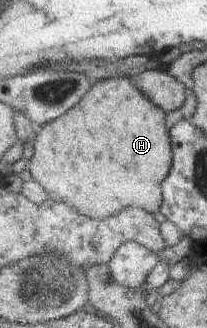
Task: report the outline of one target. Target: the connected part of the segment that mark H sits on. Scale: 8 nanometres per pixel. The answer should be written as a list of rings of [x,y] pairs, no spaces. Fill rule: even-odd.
[[[109,78],[94,83],[94,88],[88,92],[88,96],[78,106],[74,106],[68,114],[64,114],[62,118],[38,129],[33,156],[28,161],[27,167],[33,179],[36,182],[42,182],[42,186],[50,192],[50,200],[58,200],[60,203],[66,202],[66,204],[82,210],[82,214],[86,214],[90,218],[110,218],[110,216],[124,212],[128,206],[138,206],[138,208],[146,209],[146,212],[150,214],[155,214],[161,210],[164,200],[163,183],[168,178],[170,171],[173,170],[173,143],[169,132],[170,130],[166,128],[166,112],[162,108],[158,108],[153,100],[142,94],[136,81],[128,80],[128,78]]]

